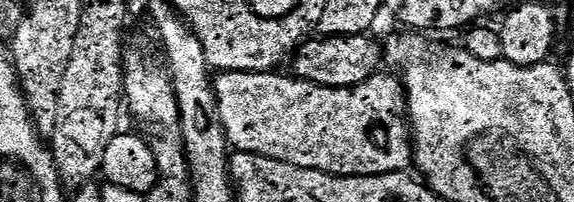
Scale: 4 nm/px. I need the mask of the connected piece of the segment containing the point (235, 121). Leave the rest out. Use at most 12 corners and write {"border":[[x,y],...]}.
{"border":[[396,75],[212,81],[236,151],[332,176],[410,167]]}

